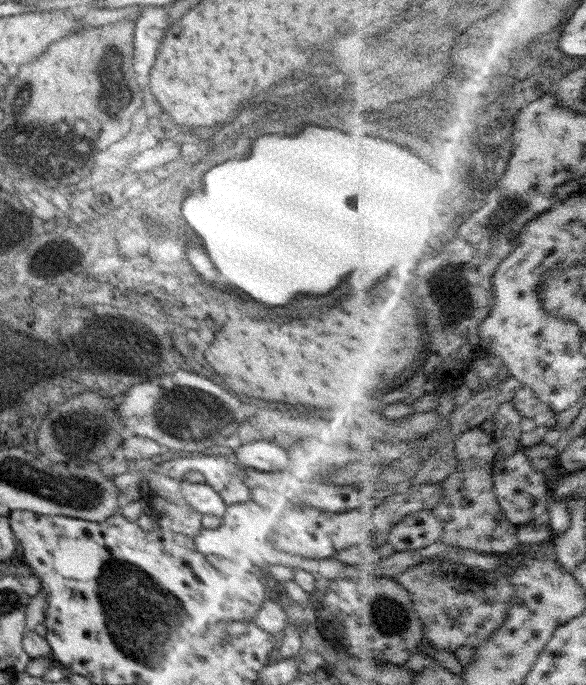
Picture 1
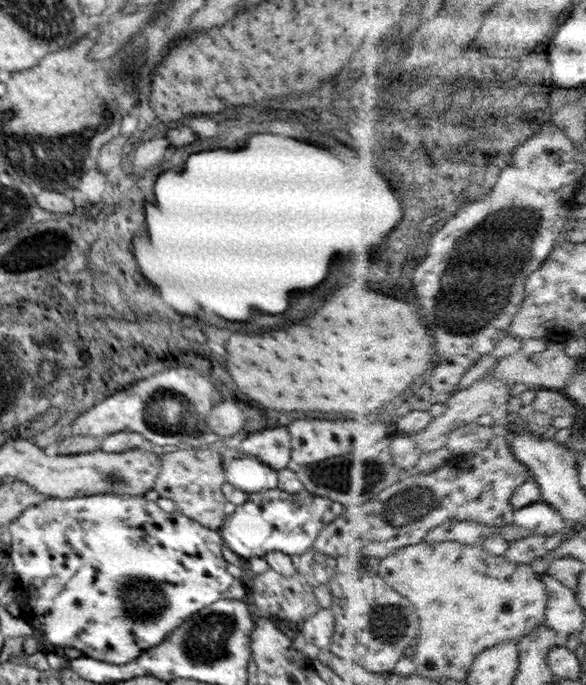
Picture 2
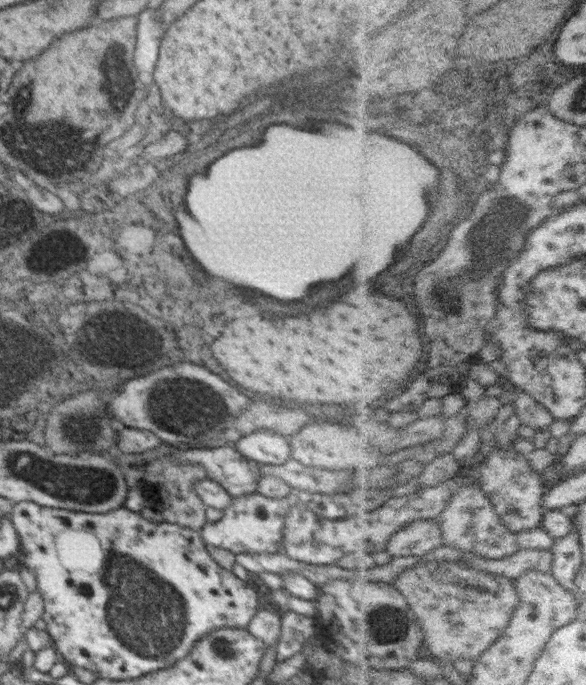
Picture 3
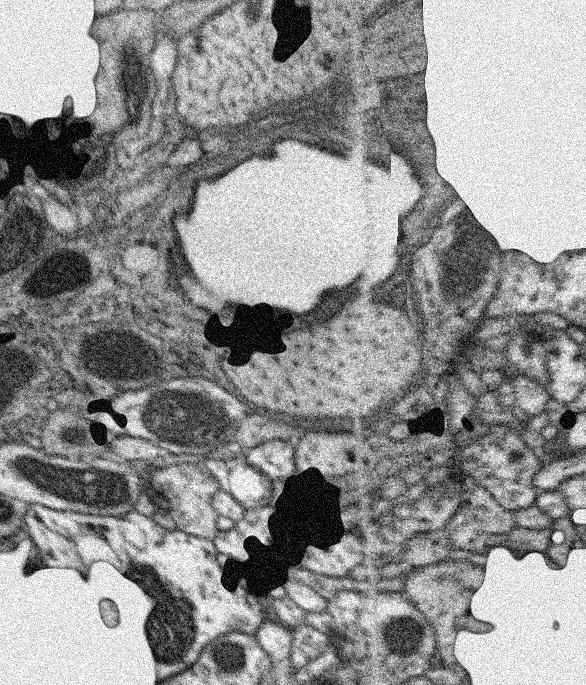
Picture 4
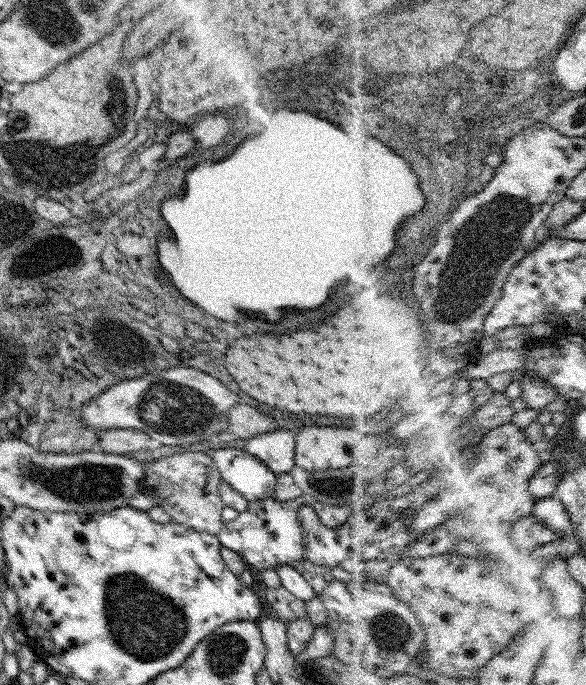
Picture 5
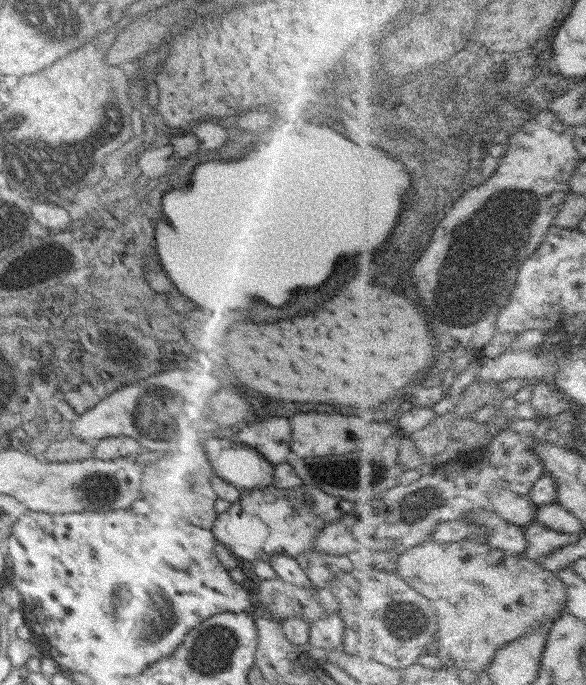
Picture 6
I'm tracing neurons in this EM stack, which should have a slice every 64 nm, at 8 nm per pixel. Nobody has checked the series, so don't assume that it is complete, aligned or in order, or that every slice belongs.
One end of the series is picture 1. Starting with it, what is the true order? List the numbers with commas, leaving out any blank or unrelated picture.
1, 3, 4, 5, 6, 2

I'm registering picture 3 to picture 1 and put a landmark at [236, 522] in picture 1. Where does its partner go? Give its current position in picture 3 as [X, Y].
[238, 514]

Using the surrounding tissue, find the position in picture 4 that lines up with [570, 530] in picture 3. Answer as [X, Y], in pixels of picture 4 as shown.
[566, 509]

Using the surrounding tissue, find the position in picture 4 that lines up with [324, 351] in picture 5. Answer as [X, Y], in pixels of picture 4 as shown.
[321, 353]

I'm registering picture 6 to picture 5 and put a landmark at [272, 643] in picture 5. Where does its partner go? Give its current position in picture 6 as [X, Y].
[267, 637]

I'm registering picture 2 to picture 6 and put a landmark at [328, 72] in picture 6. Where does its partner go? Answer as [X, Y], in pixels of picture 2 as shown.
[333, 76]

